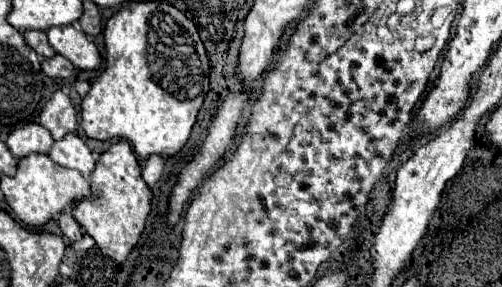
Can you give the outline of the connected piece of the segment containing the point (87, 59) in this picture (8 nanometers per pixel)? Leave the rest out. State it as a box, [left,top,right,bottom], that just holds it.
[47,26,101,72]

